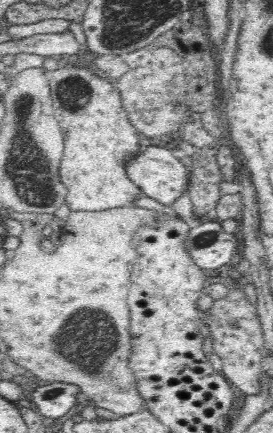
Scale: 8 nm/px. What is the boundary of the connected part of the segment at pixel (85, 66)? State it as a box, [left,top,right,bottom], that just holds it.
[47,58,144,211]

